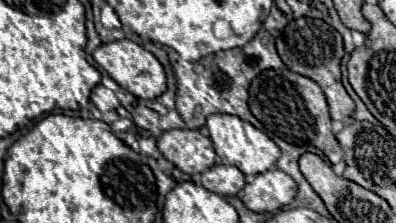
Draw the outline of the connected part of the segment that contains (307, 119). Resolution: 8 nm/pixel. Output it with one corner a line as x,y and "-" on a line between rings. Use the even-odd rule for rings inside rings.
289,69
263,71
251,83
249,109
267,131
275,131
275,135
279,135
283,141
293,145
313,145
321,149
331,163
339,163
343,159
343,149
331,131
327,99
315,81

